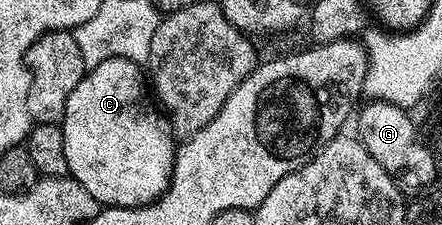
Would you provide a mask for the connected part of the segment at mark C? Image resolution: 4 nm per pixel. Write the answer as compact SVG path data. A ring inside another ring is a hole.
M126 58L105 59L98 66L90 68L79 87L71 91L59 122L63 131L63 155L67 159L68 176L74 177L83 191L95 198L101 207L148 205L165 192L173 174L175 133L169 118L151 100L146 82L145 85L141 82L141 73L143 77L142 66Z

